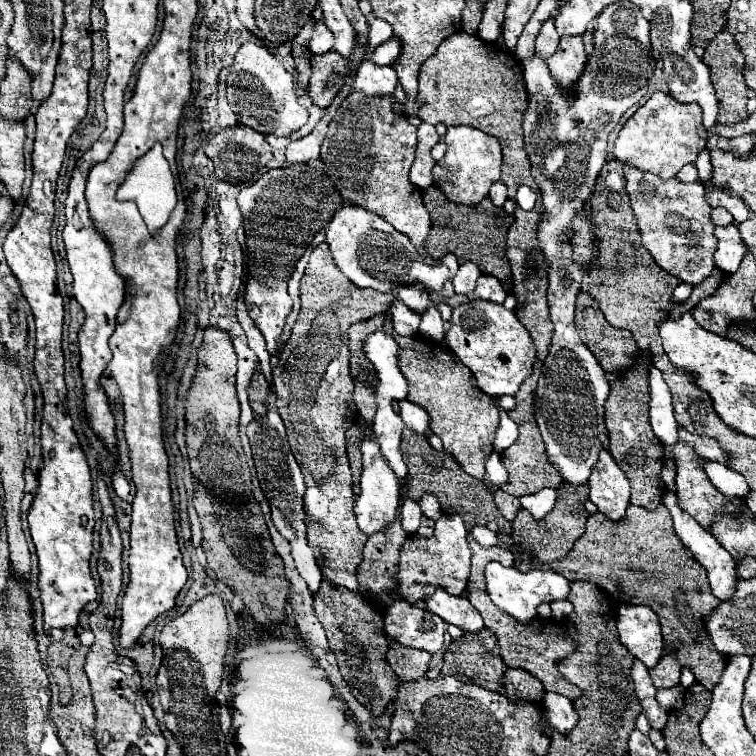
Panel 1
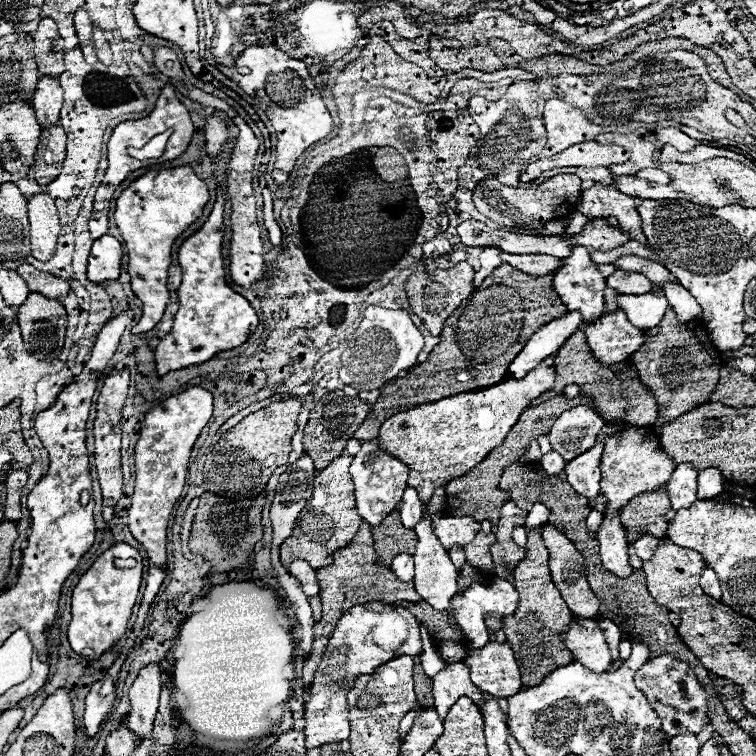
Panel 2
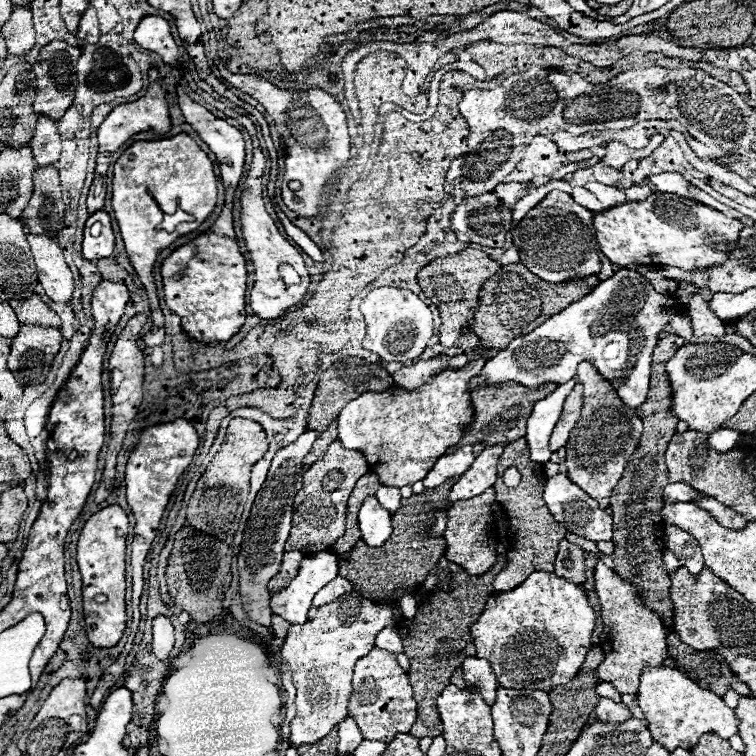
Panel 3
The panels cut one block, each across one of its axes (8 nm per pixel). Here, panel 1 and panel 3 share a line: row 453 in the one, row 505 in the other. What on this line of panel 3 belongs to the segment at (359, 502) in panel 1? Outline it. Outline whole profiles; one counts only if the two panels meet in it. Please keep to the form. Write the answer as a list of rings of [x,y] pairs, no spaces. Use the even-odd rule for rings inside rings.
[[[368,496],[362,502],[358,510],[358,526],[362,532],[362,540],[368,546],[382,546],[392,534],[390,512],[384,510],[374,496]]]

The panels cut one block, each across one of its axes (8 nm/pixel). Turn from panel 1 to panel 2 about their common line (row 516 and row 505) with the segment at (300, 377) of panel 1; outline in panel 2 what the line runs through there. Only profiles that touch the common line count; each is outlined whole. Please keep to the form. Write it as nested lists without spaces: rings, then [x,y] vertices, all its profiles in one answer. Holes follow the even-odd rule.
[[[340,456],[334,462],[330,462],[328,468],[324,468],[314,478],[312,498],[306,502],[306,506],[298,514],[292,536],[288,536],[288,540],[282,542],[282,546],[280,546],[280,560],[286,570],[298,558],[306,560],[316,570],[324,568],[324,566],[332,564],[334,552],[338,548],[346,548],[356,538],[362,518],[356,514],[354,486],[352,486],[350,474],[348,474],[350,464],[352,464],[350,456]]]

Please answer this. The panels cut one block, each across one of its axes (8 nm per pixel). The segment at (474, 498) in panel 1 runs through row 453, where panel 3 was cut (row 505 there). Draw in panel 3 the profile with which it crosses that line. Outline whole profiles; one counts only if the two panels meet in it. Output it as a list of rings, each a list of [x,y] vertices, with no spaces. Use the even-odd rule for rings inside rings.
[[[454,478],[446,480],[438,488],[424,490],[420,494],[412,494],[402,500],[402,508],[392,516],[392,536],[380,548],[370,548],[366,542],[354,544],[348,558],[340,558],[340,576],[354,584],[354,590],[376,602],[378,606],[396,606],[398,600],[408,592],[418,592],[428,576],[428,572],[438,564],[444,554],[446,542],[442,536],[428,538],[426,526],[434,516],[436,508],[446,510],[450,504],[446,500],[450,488],[454,486]]]

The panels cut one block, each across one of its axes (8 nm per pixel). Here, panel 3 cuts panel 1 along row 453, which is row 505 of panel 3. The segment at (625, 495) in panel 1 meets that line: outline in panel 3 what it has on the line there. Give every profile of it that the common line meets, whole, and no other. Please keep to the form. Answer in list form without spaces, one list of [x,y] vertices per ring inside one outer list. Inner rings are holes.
[[[590,362],[578,366],[578,382],[584,384],[582,396],[582,418],[570,432],[566,442],[566,474],[574,484],[578,484],[586,494],[590,494],[600,508],[610,506],[610,494],[620,482],[634,448],[642,436],[642,418],[636,416],[634,408],[626,408],[612,384],[604,380]]]

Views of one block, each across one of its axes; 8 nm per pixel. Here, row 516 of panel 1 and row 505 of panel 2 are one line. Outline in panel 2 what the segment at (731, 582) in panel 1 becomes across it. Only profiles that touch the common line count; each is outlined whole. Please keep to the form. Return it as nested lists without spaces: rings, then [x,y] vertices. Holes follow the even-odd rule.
[[[680,464],[670,476],[666,492],[674,510],[690,508],[698,500],[698,470],[692,464]]]

